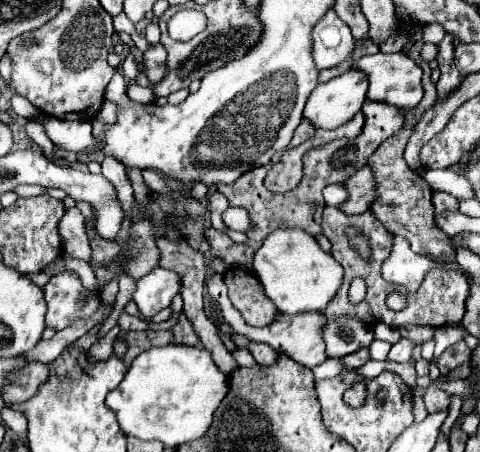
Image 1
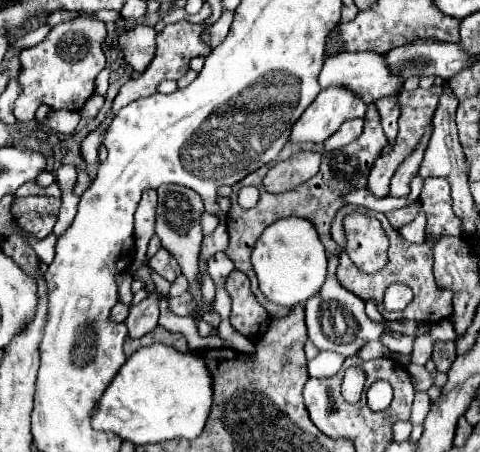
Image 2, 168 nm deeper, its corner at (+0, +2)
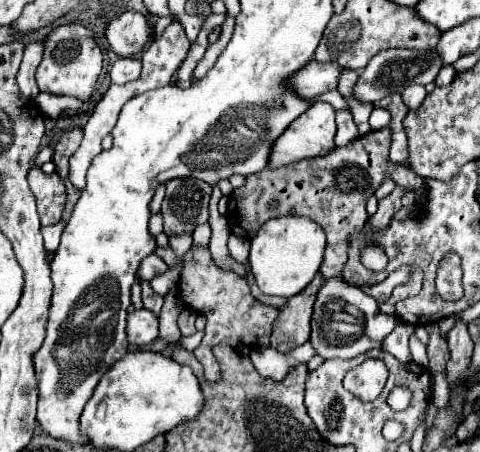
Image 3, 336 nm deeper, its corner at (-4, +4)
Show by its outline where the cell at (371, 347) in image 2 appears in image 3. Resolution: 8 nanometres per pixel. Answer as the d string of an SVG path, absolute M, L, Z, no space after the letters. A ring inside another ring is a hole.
M399 323L383 341L383 349L389 351L391 355L395 355L401 363L411 363L411 353L409 353L409 335L413 333L413 325L409 323Z

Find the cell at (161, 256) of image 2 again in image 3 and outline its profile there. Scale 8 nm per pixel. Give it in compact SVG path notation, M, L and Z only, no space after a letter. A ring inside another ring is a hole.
M153 253L153 255L145 257L145 259L143 259L143 263L139 265L137 277L139 277L139 281L151 281L153 277L157 277L157 275L165 273L167 269L169 269L169 267L163 263L163 259L161 259L161 257L157 257L157 255Z

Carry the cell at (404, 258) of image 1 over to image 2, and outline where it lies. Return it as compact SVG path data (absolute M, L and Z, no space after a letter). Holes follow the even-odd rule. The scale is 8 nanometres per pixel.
M423 211L418 213L417 217L411 222L411 225L405 225L399 229L399 233L412 243L421 244L425 240L426 216Z

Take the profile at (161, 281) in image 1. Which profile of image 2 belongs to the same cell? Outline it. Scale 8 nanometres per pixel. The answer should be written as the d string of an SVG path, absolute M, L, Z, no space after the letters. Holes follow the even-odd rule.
M159 291L149 293L139 305L133 305L129 309L129 317L127 317L127 329L131 337L143 337L149 331L155 329L157 319L159 319L159 299L163 295Z

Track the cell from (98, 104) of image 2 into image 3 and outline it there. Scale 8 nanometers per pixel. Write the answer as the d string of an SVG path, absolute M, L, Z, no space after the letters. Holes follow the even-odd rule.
M39 93L35 97L35 103L39 107L39 111L45 115L45 117L51 117L51 119L57 119L63 111L77 111L81 107L81 101L79 99L73 99L73 97L59 97L59 95L53 95L53 93Z

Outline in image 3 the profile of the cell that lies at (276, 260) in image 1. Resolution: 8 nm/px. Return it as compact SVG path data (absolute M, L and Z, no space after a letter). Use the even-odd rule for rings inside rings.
M295 215L269 219L251 239L249 253L251 275L255 277L255 283L265 295L279 295L289 299L303 291L313 281L323 261L323 249L325 233L315 221Z

